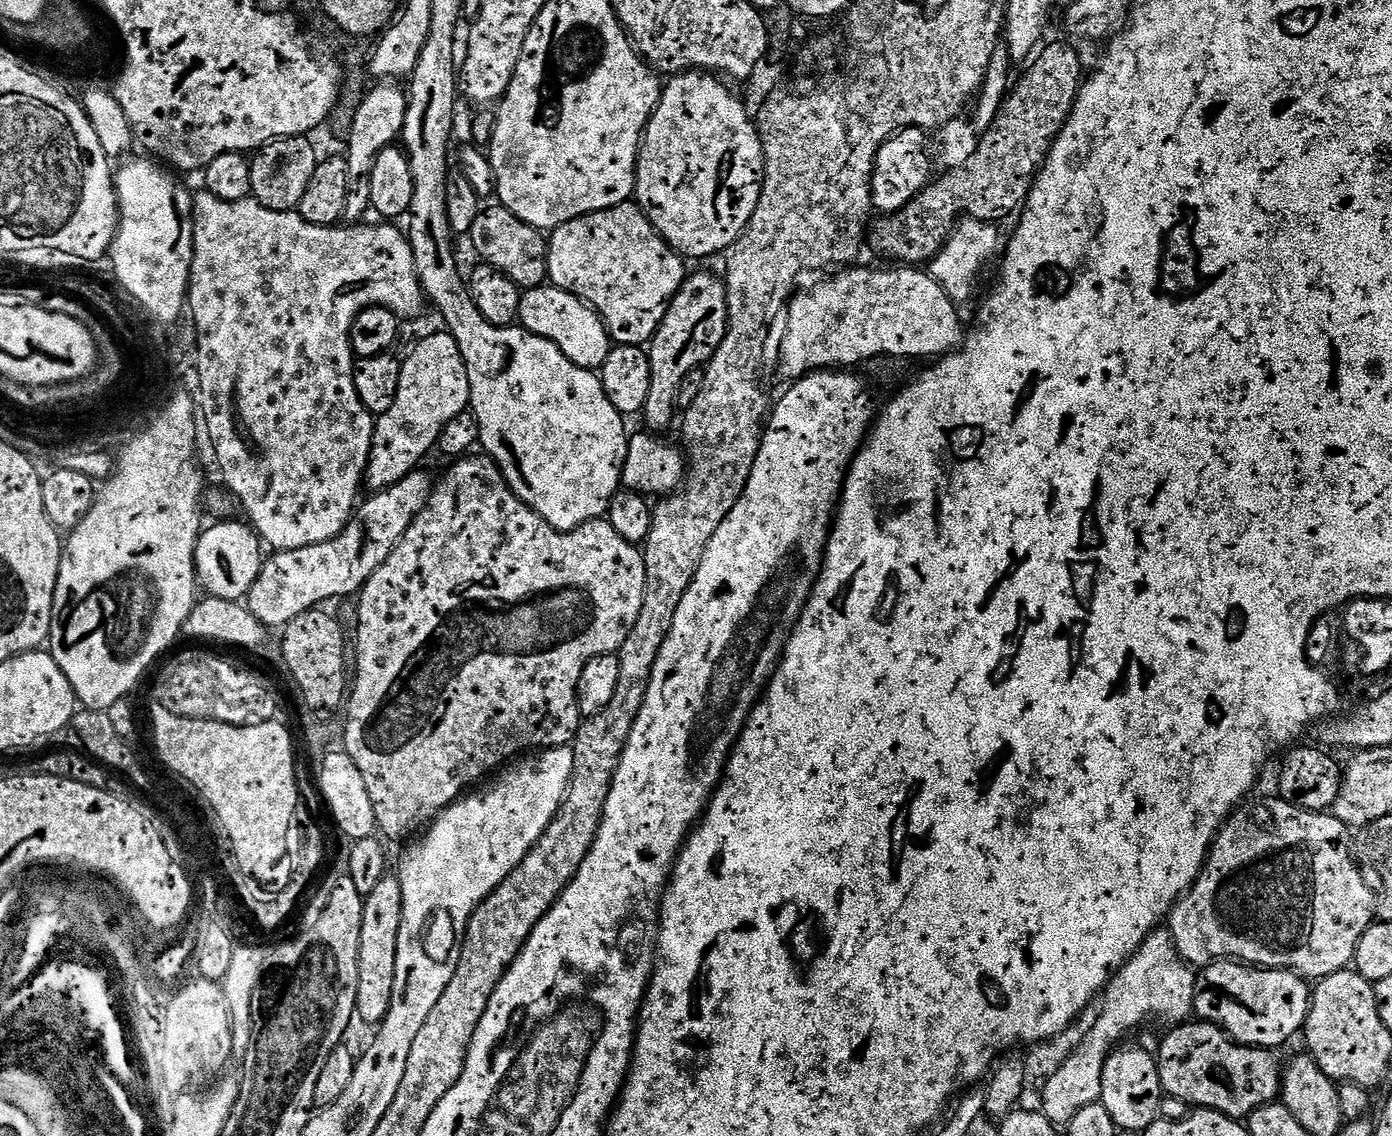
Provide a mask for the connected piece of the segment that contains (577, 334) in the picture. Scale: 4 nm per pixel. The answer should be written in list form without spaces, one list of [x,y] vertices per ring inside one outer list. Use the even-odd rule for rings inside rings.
[[[541,284],[532,289],[523,291],[516,302],[516,316],[521,327],[535,336],[552,341],[566,358],[570,358],[575,365],[583,368],[597,369],[608,353],[606,342],[609,335],[604,328],[599,316],[593,312],[576,314],[578,301],[572,292],[562,291],[553,284]]]

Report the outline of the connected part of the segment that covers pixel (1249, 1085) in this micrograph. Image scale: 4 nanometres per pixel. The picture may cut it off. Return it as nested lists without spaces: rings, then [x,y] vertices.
[[[1185,1022],[1167,1029],[1160,1044],[1160,1057],[1155,1057],[1155,1073],[1159,1087],[1168,1091],[1176,1100],[1190,1104],[1193,1109],[1209,1108],[1233,1118],[1244,1118],[1260,1105],[1267,1104],[1274,1096],[1274,1076],[1272,1080],[1273,1049],[1237,1044],[1229,1039],[1228,1033],[1217,1025],[1207,1022],[1192,1024]]]

